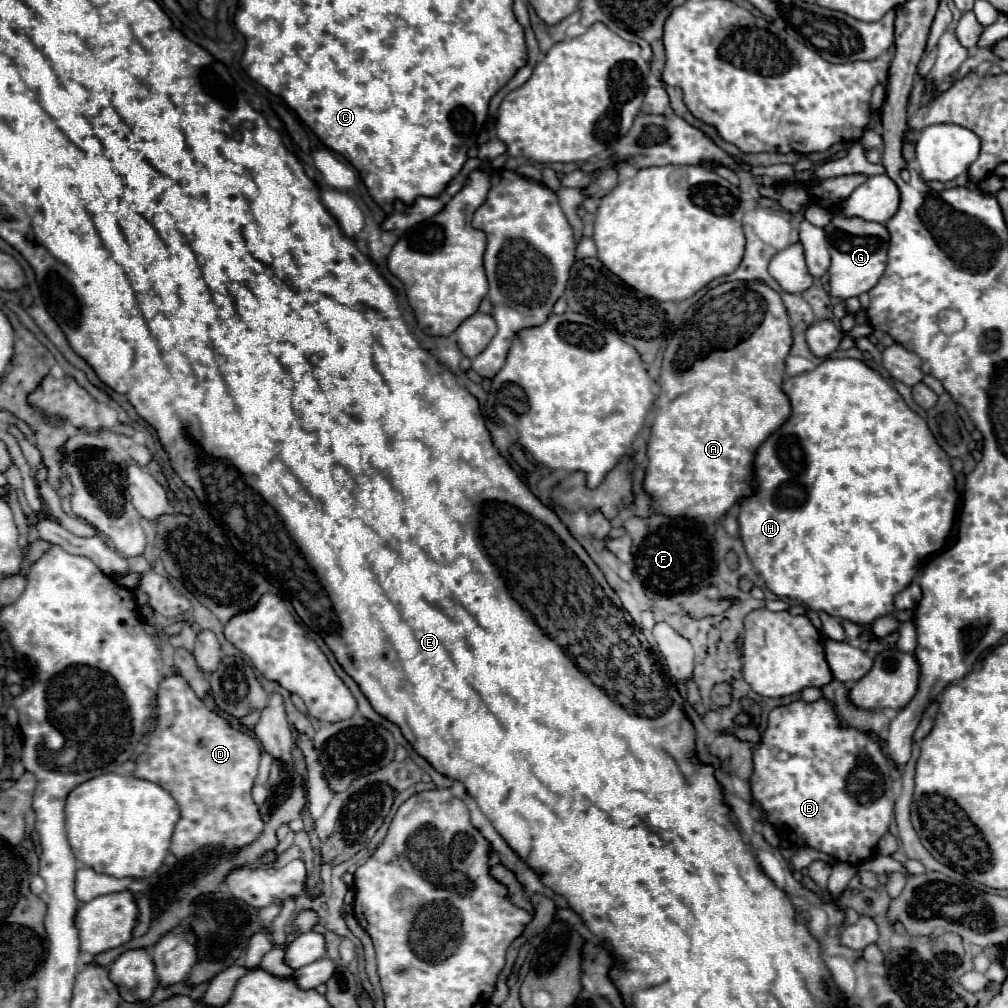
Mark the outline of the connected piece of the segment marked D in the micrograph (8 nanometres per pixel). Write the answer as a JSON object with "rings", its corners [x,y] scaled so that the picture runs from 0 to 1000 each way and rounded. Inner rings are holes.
{"rings":[[[172,667],[158,677],[156,685],[156,720],[148,728],[148,738],[142,748],[134,754],[132,770],[140,774],[148,774],[160,782],[164,782],[178,798],[180,812],[174,819],[170,833],[170,847],[180,853],[186,847],[191,847],[197,841],[215,841],[219,849],[233,845],[245,837],[251,837],[261,825],[261,812],[257,808],[257,800],[249,792],[249,782],[255,772],[259,740],[245,726],[233,724],[223,712],[207,704],[201,694],[195,692],[186,675]]]}

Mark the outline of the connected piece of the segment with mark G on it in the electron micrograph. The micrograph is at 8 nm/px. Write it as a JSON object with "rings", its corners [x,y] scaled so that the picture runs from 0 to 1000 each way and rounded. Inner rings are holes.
{"rings":[[[826,212],[824,220],[816,228],[824,250],[824,266],[822,266],[824,294],[840,298],[844,294],[862,290],[872,280],[880,264],[880,246],[882,246],[880,224],[850,214]]]}

